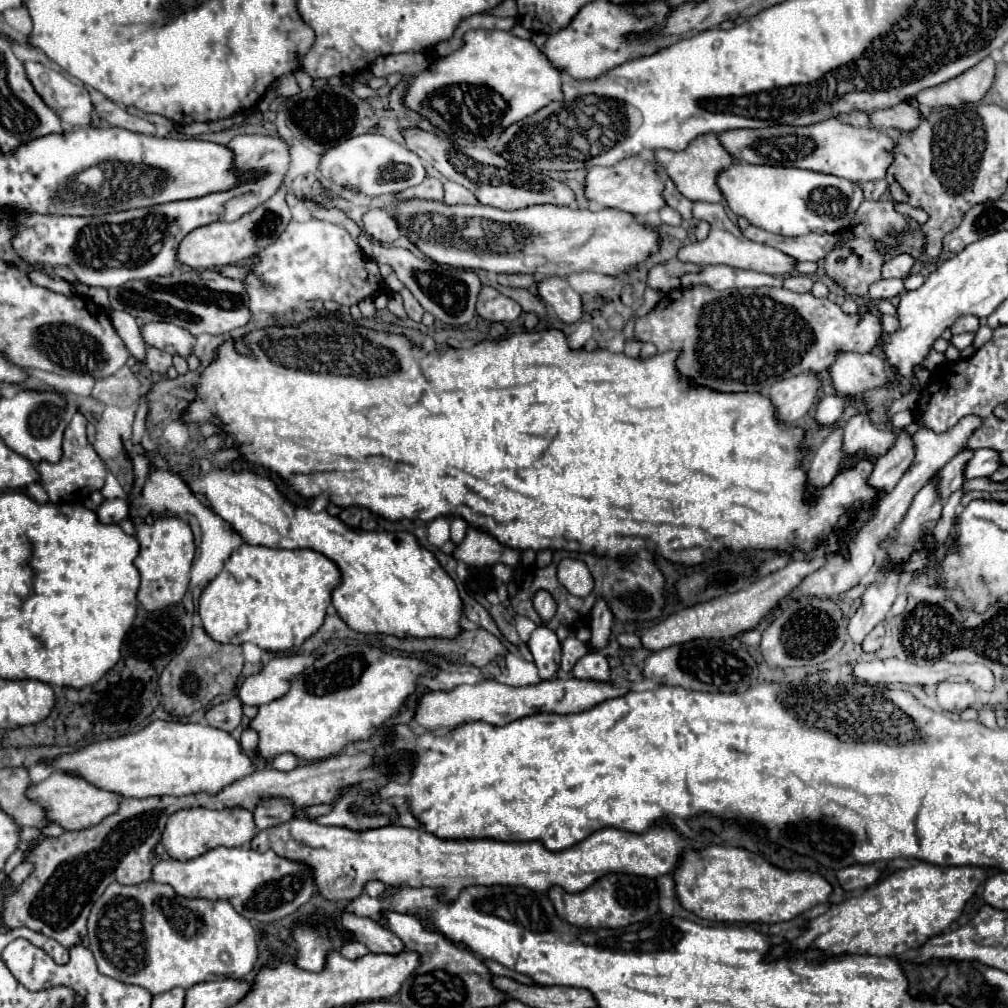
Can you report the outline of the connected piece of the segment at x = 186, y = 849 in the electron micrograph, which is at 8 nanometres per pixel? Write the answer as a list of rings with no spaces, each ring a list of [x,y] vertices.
[[[199,807],[199,809],[181,809],[181,811],[173,813],[167,819],[161,843],[173,859],[187,861],[187,859],[195,859],[215,847],[249,845],[253,835],[255,835],[255,823],[253,823],[251,811],[241,811],[241,807],[229,807],[225,811],[213,811],[213,809]]]

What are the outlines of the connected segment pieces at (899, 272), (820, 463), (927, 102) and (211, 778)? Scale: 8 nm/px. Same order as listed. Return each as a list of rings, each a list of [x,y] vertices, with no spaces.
[[[899,253],[899,255],[893,255],[889,261],[885,261],[883,265],[883,277],[889,279],[889,277],[899,277],[899,279],[905,279],[909,273],[911,273],[911,267],[913,267],[915,259],[909,255],[909,253]]]
[[[837,425],[831,429],[825,443],[815,453],[813,461],[809,463],[809,485],[811,487],[823,487],[829,485],[829,481],[837,475],[841,463],[843,463],[845,451],[843,451],[843,427]]]
[[[985,57],[959,77],[921,91],[917,101],[923,107],[959,107],[963,103],[979,103],[993,83],[993,73],[995,61]]]
[[[155,719],[137,733],[127,733],[115,739],[91,743],[73,753],[59,755],[51,763],[45,761],[43,765],[49,765],[59,771],[77,771],[77,775],[85,775],[89,783],[97,783],[97,787],[105,787],[105,791],[117,791],[117,795],[121,797],[153,797],[153,795],[181,797],[199,791],[217,793],[225,785],[243,779],[245,775],[255,771],[253,759],[241,751],[239,741],[235,741],[231,733],[201,723],[179,723],[179,721],[161,721],[161,719]]]

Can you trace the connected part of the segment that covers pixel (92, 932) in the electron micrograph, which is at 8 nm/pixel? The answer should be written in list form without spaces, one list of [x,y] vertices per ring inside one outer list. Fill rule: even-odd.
[[[145,881],[139,885],[119,885],[111,883],[105,893],[95,901],[89,915],[89,949],[95,955],[97,967],[103,975],[117,981],[139,985],[153,995],[165,993],[173,987],[189,989],[203,981],[217,979],[243,979],[257,961],[257,931],[241,917],[229,901],[205,901],[187,899],[177,895],[169,885],[159,885]],[[227,953],[231,959],[225,963],[221,955]]]

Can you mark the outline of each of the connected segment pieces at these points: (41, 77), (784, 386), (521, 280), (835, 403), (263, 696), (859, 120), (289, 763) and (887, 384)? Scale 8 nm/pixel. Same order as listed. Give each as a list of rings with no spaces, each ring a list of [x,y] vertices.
[[[33,61],[25,63],[25,73],[37,95],[41,95],[45,105],[53,109],[65,125],[87,127],[91,123],[93,105],[83,85],[77,85],[63,73]]]
[[[805,371],[805,375],[777,381],[767,395],[773,401],[779,419],[787,425],[795,425],[815,405],[819,387],[821,379],[813,375],[813,371]]]
[[[497,275],[497,281],[507,287],[531,287],[535,283],[533,275]]]
[[[827,395],[827,397],[823,397],[819,401],[815,419],[821,425],[835,425],[835,423],[839,423],[841,413],[845,411],[845,405],[847,405],[847,399],[841,399],[841,397],[835,397],[835,395]]]
[[[289,655],[271,659],[257,675],[249,675],[243,679],[243,685],[237,689],[239,701],[243,705],[259,707],[273,699],[279,699],[287,693],[289,683],[313,661],[313,655]]]
[[[855,111],[855,113],[847,113],[847,115],[839,115],[839,119],[843,123],[849,123],[849,125],[855,125],[855,127],[871,127],[869,123],[869,117],[861,111]]]
[[[283,753],[273,759],[273,769],[277,771],[291,771],[293,767],[297,767],[297,759],[291,753]]]
[[[841,353],[837,361],[829,367],[833,387],[845,395],[859,395],[871,389],[893,389],[897,387],[889,379],[889,369],[885,361],[873,353]]]

